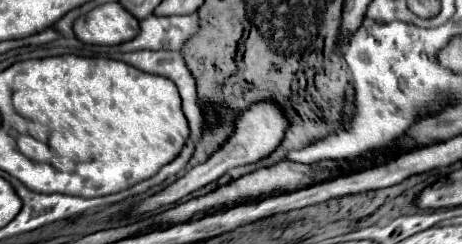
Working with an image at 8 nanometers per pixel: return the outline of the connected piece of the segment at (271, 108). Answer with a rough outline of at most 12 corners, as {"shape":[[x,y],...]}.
{"shape":[[273,100],[237,114],[233,134],[207,162],[129,216],[201,190],[235,166],[275,152],[289,128]]}

